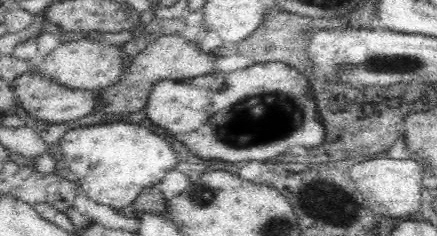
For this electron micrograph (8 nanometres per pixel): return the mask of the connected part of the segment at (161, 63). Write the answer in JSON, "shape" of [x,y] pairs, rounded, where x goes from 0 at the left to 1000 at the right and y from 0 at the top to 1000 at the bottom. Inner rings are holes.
{"shape":[[[384,144],[336,182],[334,203],[307,233],[286,280],[270,347],[227,377],[227,445],[217,466],[224,483],[297,483],[327,475],[350,364],[368,339],[412,339],[444,331],[492,305],[492,242],[510,212],[471,225],[439,174],[407,144]]]}

